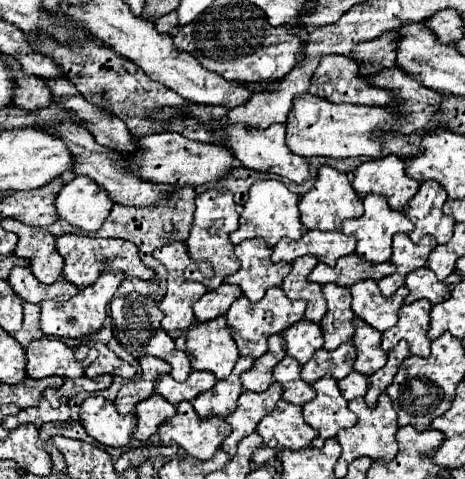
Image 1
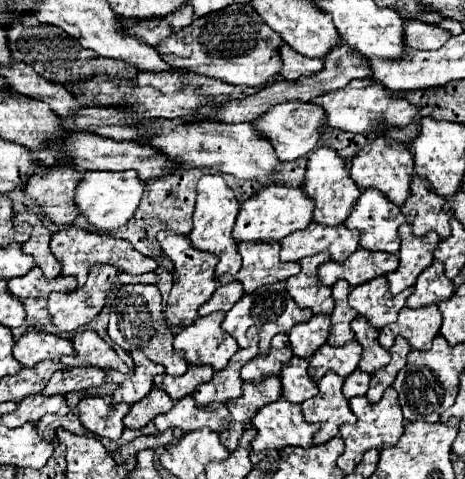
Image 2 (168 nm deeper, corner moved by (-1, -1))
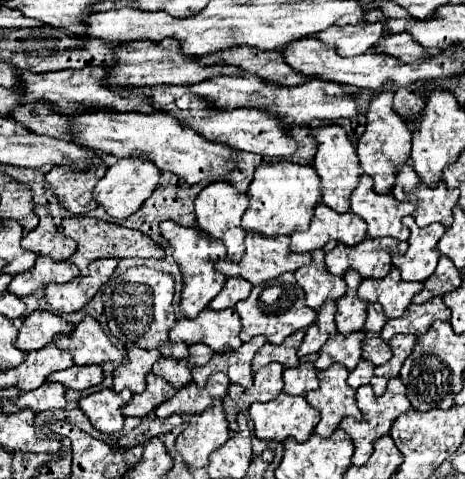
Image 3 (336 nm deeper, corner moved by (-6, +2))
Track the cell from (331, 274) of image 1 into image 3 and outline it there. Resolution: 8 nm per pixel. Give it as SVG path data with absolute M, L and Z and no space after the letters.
M367 237L355 247L337 243L333 251L325 255L325 265L333 275L343 275L347 269L357 271L363 279L381 279L393 267L393 257L407 251L405 241L395 241L391 237Z

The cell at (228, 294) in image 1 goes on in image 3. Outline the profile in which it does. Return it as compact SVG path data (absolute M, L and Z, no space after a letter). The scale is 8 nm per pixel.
M231 277L227 279L225 287L221 289L219 297L215 297L215 301L211 301L211 309L215 311L221 311L221 309L229 309L229 307L235 307L237 301L241 301L243 297L249 297L253 285L249 281L243 281L239 277Z

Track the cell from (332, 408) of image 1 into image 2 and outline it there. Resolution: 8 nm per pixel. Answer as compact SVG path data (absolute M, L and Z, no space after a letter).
M328 372L322 380L318 380L320 392L302 404L302 412L306 422L320 424L318 434L314 434L314 444L324 444L330 438L338 436L338 428L342 424L356 424L356 416L352 414L348 400L342 394L344 378L336 372Z

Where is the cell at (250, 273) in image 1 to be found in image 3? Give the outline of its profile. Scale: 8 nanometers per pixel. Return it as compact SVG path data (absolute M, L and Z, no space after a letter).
M247 233L245 237L245 255L239 263L233 261L219 261L219 271L225 277L243 277L251 285L263 285L269 279L279 277L285 271L297 271L303 265L311 263L309 253L291 253L289 237L259 237L259 233Z

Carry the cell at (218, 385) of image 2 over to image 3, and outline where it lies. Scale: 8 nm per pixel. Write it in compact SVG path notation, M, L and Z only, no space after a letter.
M253 337L249 343L243 343L235 353L215 353L207 365L193 369L193 381L199 387L203 387L213 373L221 371L229 377L231 383L237 383L249 389L253 381L251 359L253 359L253 353L263 347L263 343L265 343L265 337Z

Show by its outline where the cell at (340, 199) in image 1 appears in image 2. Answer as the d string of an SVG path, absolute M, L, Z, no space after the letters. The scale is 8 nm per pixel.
M326 146L314 150L310 154L310 158L308 158L304 190L316 202L314 222L324 224L324 226L344 224L344 220L348 218L348 214L352 212L352 208L354 208L354 204L356 204L356 200L360 196L358 186L354 184L354 180L350 180L350 174L348 174L348 168L346 168L346 160L342 160L334 150L330 150Z

